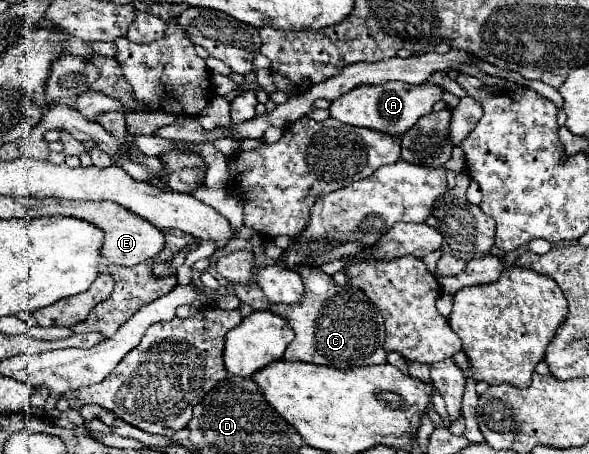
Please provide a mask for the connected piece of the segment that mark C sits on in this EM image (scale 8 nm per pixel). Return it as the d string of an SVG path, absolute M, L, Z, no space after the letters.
M301 266L299 276L305 286L305 294L297 304L271 304L269 310L289 322L295 332L295 340L287 346L283 360L309 362L331 368L353 368L367 364L387 362L383 338L383 316L379 308L353 286L337 286L331 276L321 268Z

